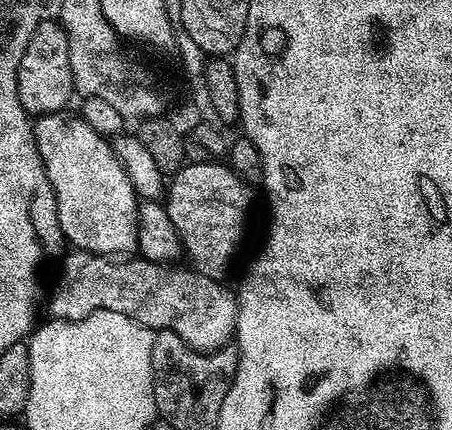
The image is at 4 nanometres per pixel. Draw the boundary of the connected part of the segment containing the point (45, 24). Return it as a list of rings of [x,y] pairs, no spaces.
[[[41,19],[34,34],[30,34],[30,42],[22,54],[22,62],[18,62],[16,71],[18,98],[32,118],[45,116],[51,112],[64,112],[67,109],[68,99],[74,96],[68,35],[59,19],[48,19]]]

